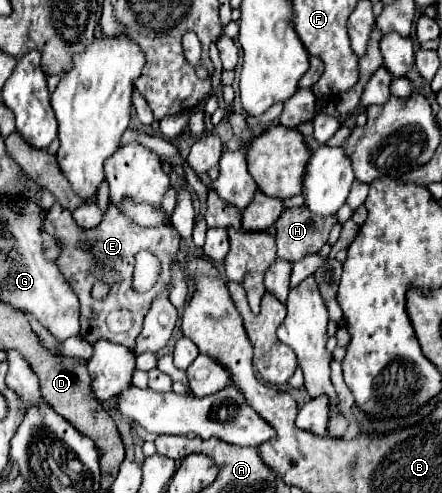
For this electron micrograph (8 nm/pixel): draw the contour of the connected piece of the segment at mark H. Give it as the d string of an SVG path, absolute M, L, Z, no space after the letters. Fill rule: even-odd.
M307 207L283 209L275 221L277 257L287 263L297 263L305 255L317 253L329 239L335 217L311 213Z

